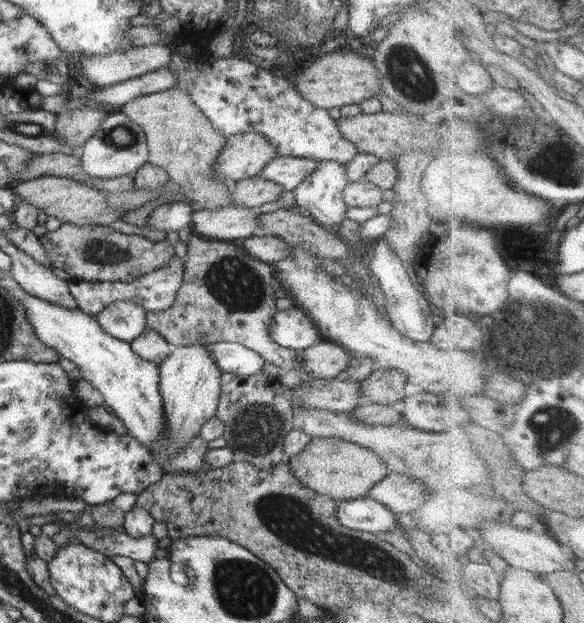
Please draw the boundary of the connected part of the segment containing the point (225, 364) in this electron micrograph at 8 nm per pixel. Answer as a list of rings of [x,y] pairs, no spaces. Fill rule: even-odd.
[[[213,342],[212,345],[208,345],[208,350],[222,373],[246,377],[262,373],[264,365],[267,364],[262,356],[238,343]]]

